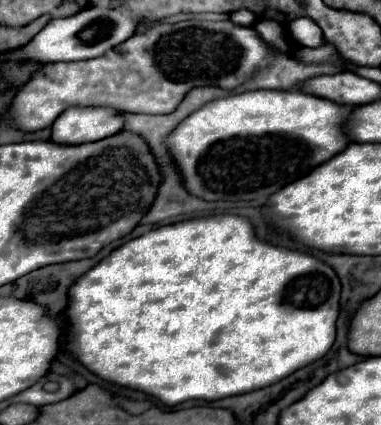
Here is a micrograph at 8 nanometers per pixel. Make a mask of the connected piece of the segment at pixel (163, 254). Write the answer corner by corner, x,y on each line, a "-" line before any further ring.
215,214
205,218
191,218
183,222
175,222
169,226
155,228
139,238
133,238
119,248
115,248
107,258
103,258
97,266
93,266
87,274
83,274
69,290
69,306
65,310
67,316
67,336
63,348
77,356
83,366
87,366
97,376
117,382
121,386
129,386
151,396
157,396
163,404
175,406
183,400
219,400
235,394
245,394
251,390
259,390
271,386
295,370
323,358
335,342
335,322
339,316
339,296
341,282
337,272
325,264
323,260
283,246
273,246
261,238
257,238
253,224
243,216
231,214

